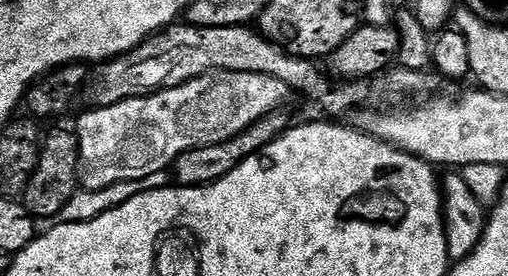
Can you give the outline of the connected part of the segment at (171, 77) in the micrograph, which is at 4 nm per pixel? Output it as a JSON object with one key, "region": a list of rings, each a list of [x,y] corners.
{"region":[[[175,23],[155,33],[132,51],[101,62],[95,68],[98,70],[89,74],[84,97],[86,93],[91,106],[103,109],[128,99],[148,97],[160,89],[171,89],[183,85],[186,81],[203,77],[205,73],[223,69],[241,73],[263,73],[272,79],[280,79],[286,84],[287,90],[294,92],[295,89],[296,92],[303,93],[308,100],[322,105],[323,111],[327,113],[325,116],[330,119],[342,119],[345,113],[366,107],[361,105],[370,101],[369,80],[342,79],[337,82],[339,85],[333,85],[330,82],[331,74],[318,65],[321,64],[314,59],[290,56],[250,25],[199,29],[189,23]]]}

